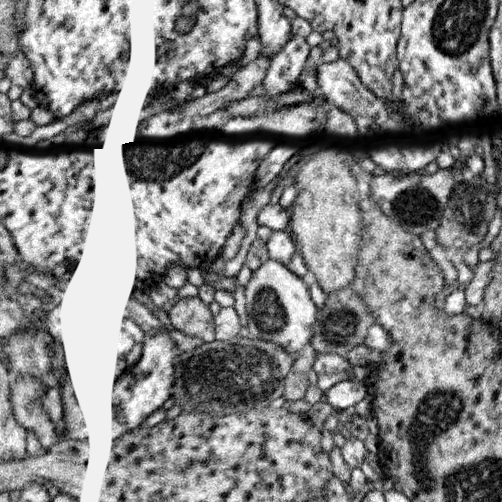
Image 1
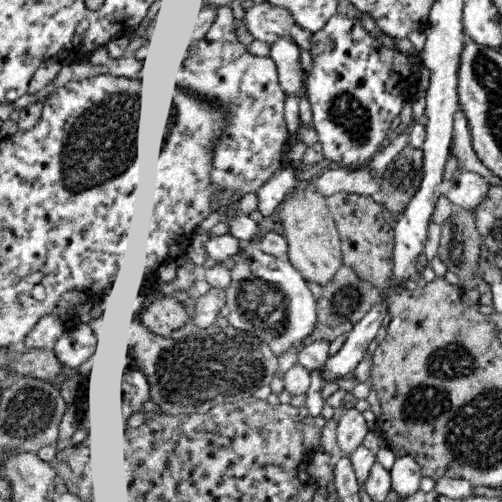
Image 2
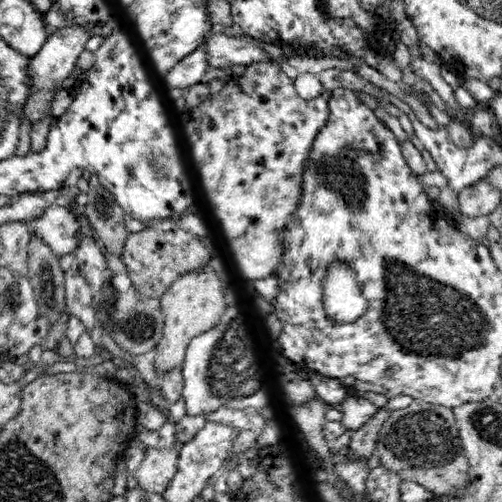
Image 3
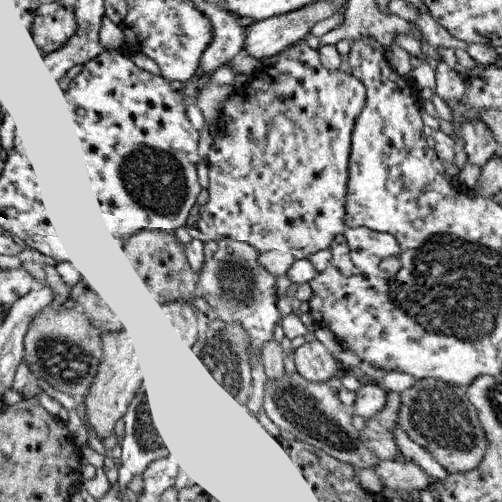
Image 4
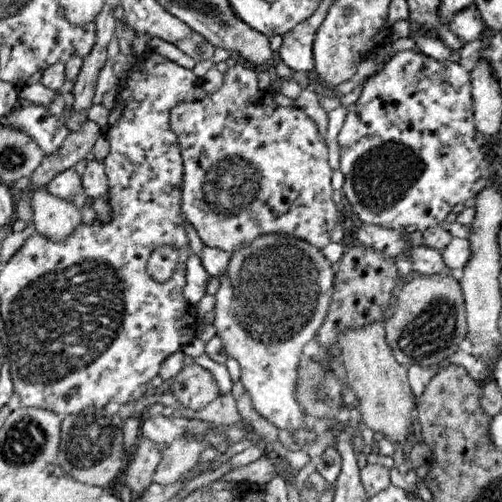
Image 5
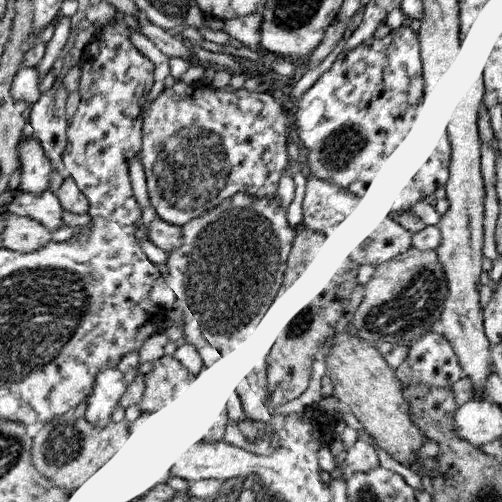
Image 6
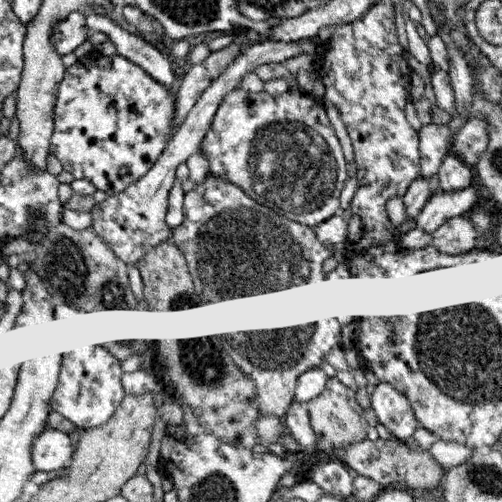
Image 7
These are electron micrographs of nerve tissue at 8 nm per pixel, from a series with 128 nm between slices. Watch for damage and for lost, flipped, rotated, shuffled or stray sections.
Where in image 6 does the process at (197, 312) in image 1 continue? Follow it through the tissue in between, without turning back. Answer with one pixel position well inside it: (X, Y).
(170, 389)

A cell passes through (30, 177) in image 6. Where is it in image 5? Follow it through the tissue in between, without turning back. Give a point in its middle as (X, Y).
(50, 132)

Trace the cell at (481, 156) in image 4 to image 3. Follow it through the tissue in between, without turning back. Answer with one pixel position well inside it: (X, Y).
(459, 168)

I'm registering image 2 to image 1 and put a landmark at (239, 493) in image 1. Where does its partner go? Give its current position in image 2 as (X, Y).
(245, 479)

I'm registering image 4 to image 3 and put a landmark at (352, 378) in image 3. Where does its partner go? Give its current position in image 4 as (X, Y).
(365, 338)

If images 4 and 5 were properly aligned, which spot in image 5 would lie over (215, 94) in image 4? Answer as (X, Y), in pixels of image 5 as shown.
(314, 103)

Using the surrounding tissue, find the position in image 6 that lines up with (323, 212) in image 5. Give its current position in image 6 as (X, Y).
(279, 188)

